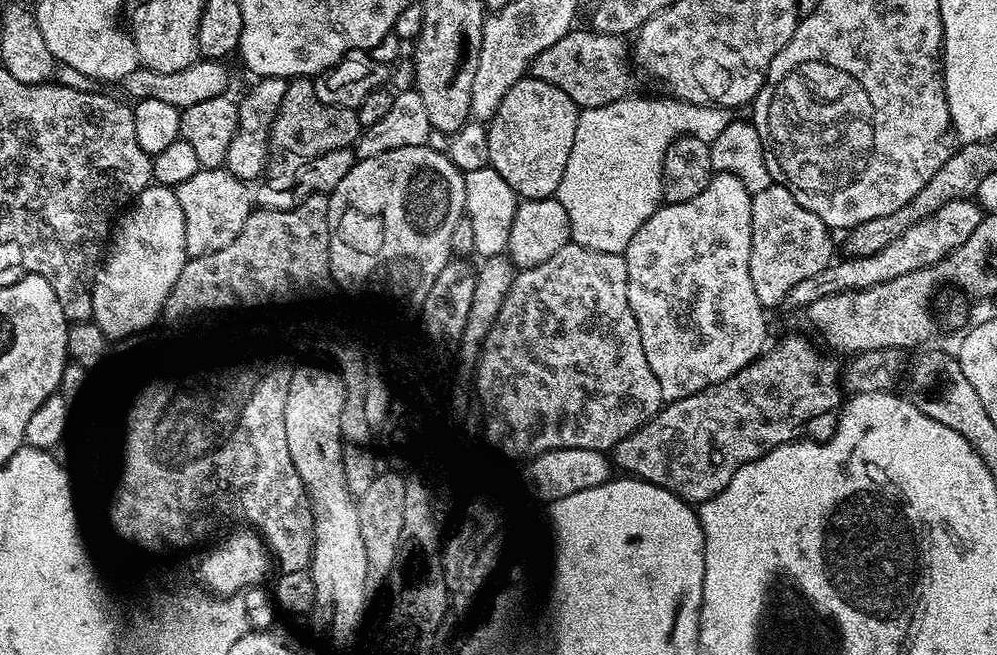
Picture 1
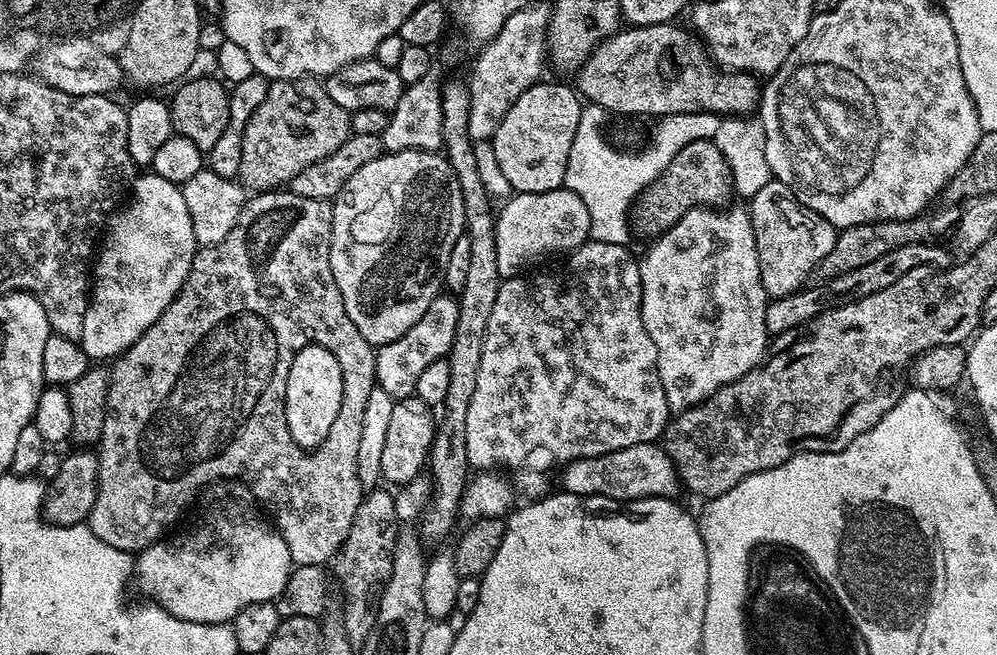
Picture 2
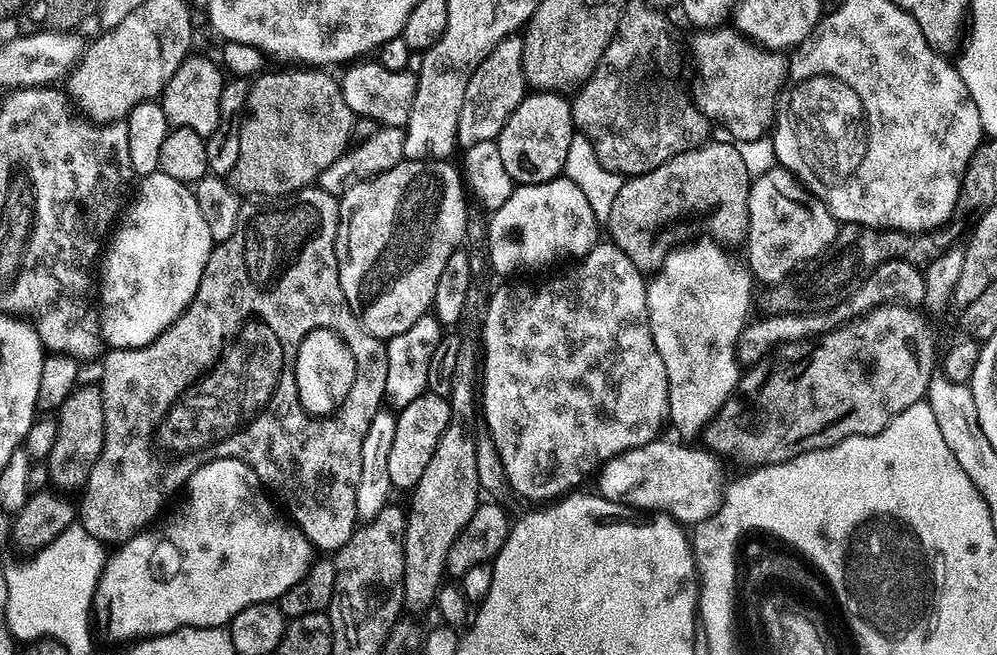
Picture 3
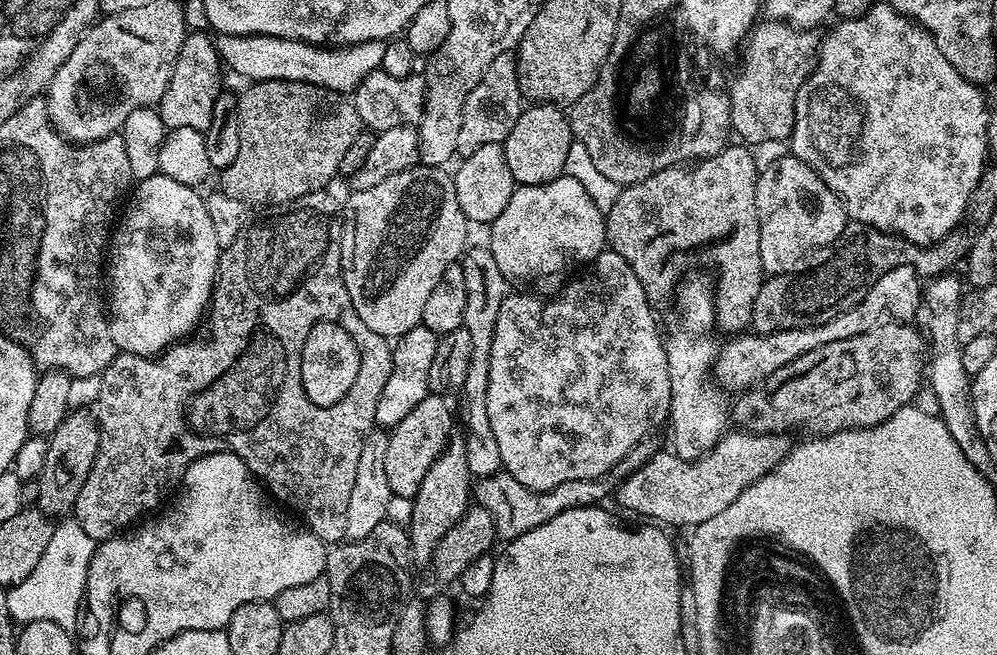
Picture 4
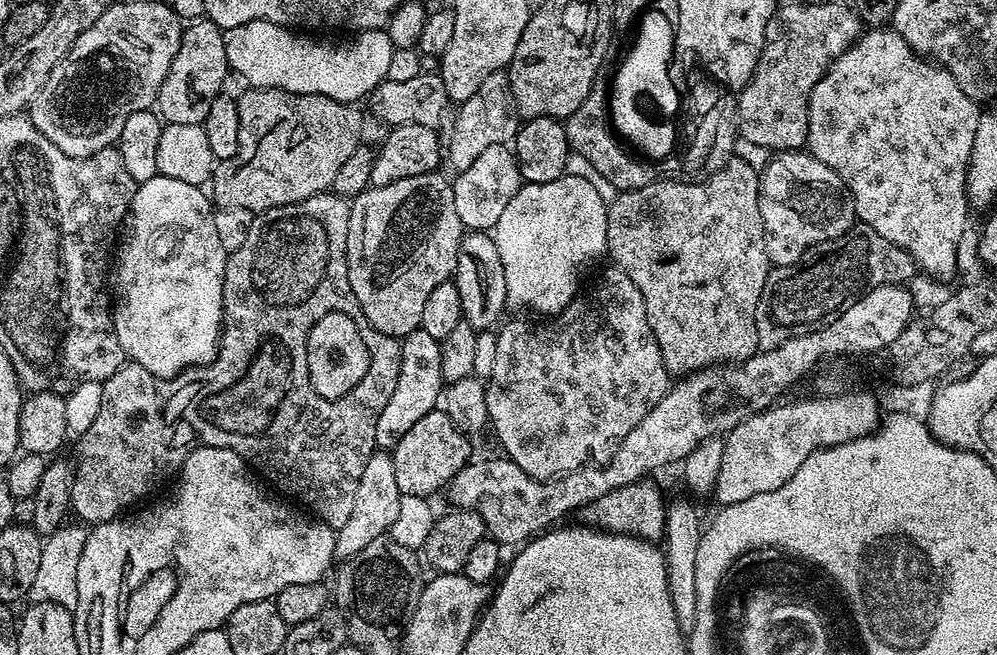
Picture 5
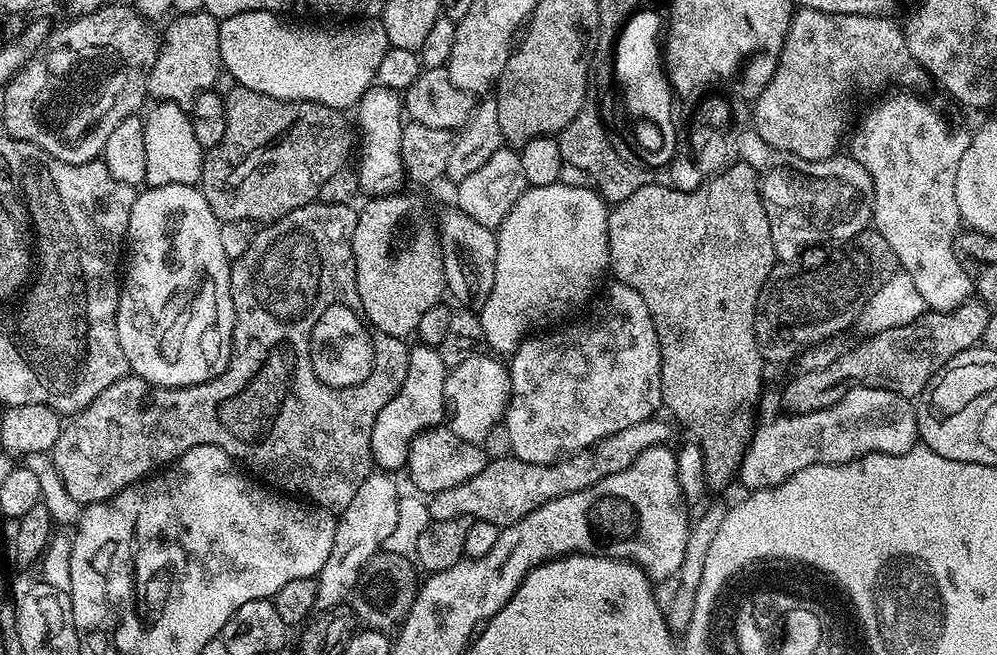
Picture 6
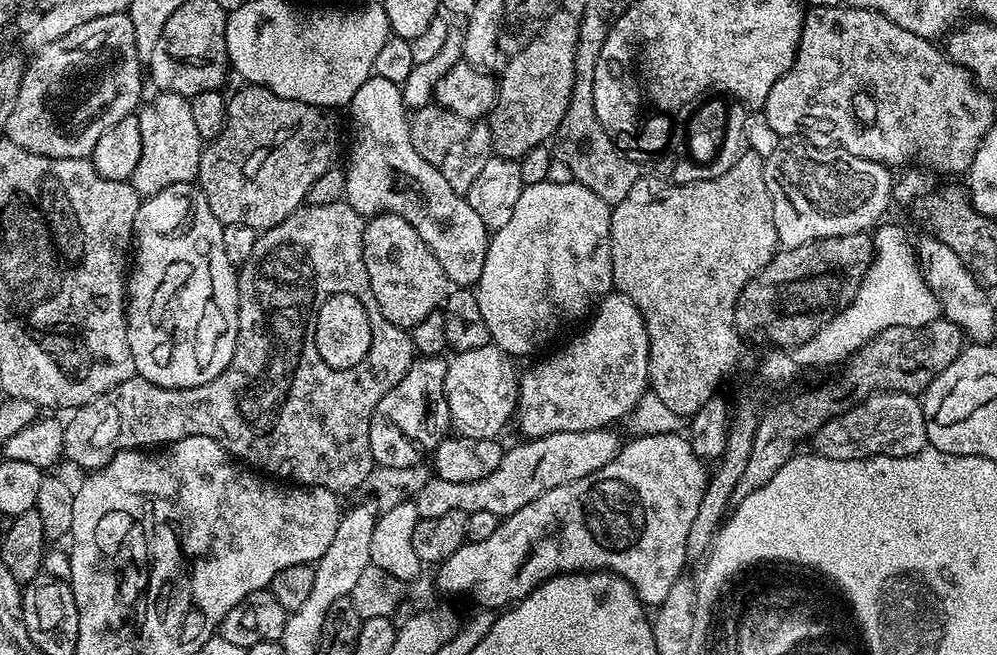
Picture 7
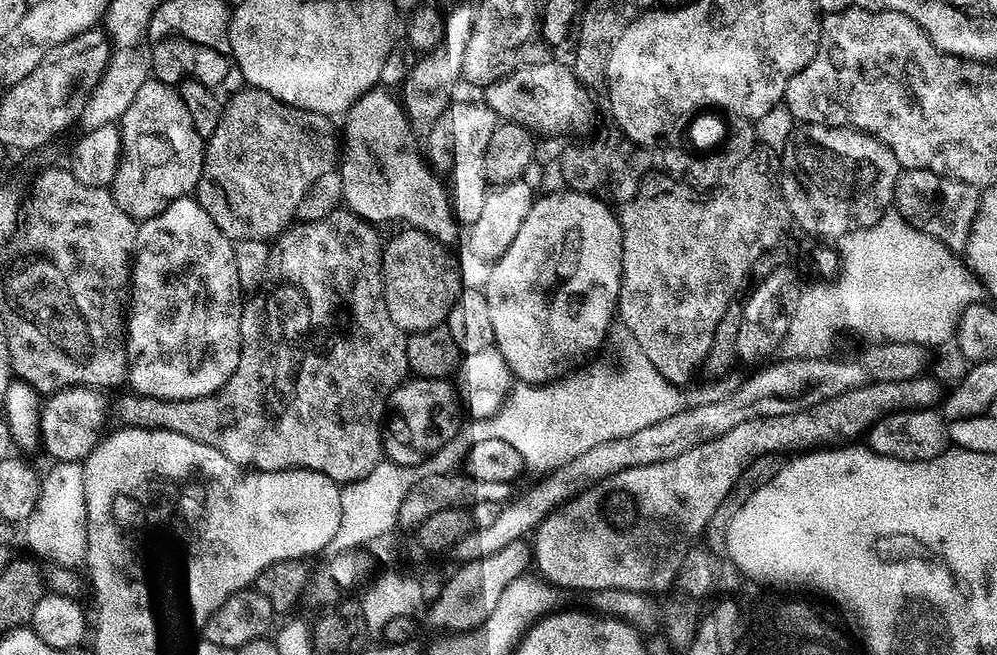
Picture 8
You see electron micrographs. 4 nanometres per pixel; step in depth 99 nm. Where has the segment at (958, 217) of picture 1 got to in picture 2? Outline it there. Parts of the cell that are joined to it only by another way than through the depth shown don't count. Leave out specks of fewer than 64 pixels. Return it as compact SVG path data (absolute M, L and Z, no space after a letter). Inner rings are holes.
M928 242L907 244L898 250L890 250L890 254L882 254L874 262L866 262L866 266L858 266L858 270L850 270L841 276L831 277L827 282L820 282L817 288L805 286L799 292L791 292L788 296L769 299L766 306L766 330L770 334L779 334L786 330L794 330L807 320L813 320L831 308L854 302L866 294L874 294L878 290L886 290L886 286L894 286L902 274L914 270L914 266L929 265L937 270L947 268L950 264L948 252L944 248L931 248Z

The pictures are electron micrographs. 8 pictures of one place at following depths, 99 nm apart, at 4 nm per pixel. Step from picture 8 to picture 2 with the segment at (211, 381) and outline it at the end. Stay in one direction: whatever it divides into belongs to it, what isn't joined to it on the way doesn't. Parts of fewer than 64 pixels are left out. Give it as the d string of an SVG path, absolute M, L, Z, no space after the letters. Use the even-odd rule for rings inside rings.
M154 174L137 175L130 185L133 200L128 205L125 203L111 217L110 223L107 225L106 231L102 236L102 247L99 249L98 255L94 260L94 283L90 288L90 299L88 301L88 309L86 310L86 322L82 328L82 334L79 336L81 347L88 353L89 357L104 362L107 356L111 358L119 357L129 346L138 338L142 338L142 334L146 330L150 330L150 326L154 326L154 322L158 322L158 318L166 310L166 306L170 306L173 298L180 293L180 287L186 282L186 278L192 269L192 263L198 251L198 245L194 238L194 222L190 222L190 210L186 210L186 198L184 197L181 185L174 182L166 182L166 178L158 178Z

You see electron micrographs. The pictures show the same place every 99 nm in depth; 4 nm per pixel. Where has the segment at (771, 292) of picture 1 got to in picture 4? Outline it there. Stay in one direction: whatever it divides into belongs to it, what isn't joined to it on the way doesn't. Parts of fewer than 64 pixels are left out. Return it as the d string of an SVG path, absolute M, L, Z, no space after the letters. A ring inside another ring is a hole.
M785 154L777 158L773 164L763 165L762 171L756 177L756 209L760 223L760 241L758 250L765 273L777 276L783 272L792 272L798 262L809 256L814 249L834 242L844 233L844 225L850 217L844 210L844 201L831 192L826 182L806 162L797 156Z

